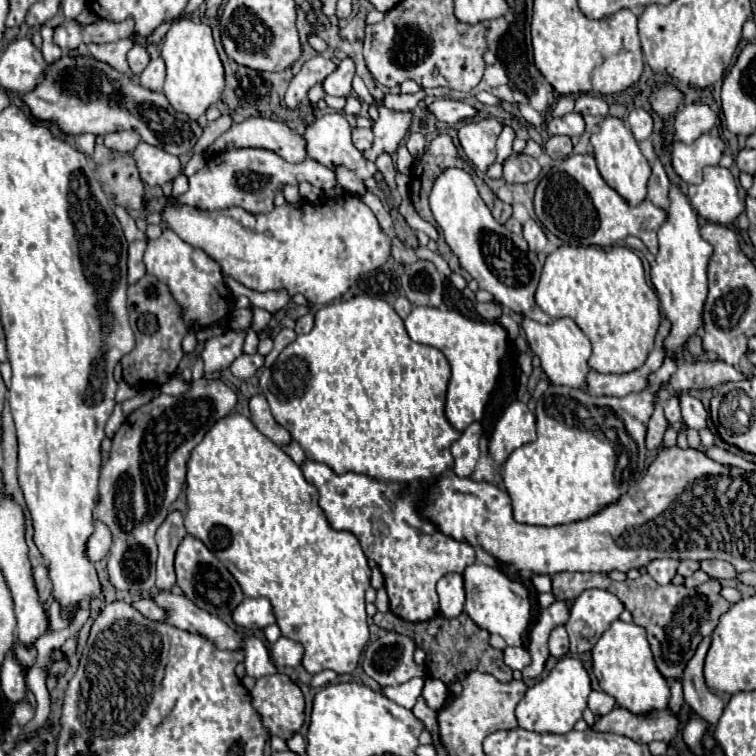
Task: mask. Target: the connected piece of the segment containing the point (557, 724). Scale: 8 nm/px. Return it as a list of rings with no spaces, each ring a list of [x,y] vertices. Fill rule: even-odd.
[[[566,656],[558,660],[554,670],[544,680],[528,688],[524,700],[520,700],[516,708],[518,726],[522,730],[530,730],[538,734],[566,734],[582,718],[582,712],[586,708],[586,698],[590,692],[592,688],[590,688],[588,672],[576,658]]]

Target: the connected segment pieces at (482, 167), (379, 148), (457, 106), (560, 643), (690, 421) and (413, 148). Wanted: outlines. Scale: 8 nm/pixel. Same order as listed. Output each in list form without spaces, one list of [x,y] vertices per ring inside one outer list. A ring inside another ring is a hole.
[[[494,118],[466,122],[458,130],[458,138],[464,148],[464,154],[480,172],[486,172],[486,168],[496,160],[496,140],[500,132],[502,132],[502,124]]]
[[[378,106],[378,112],[380,112],[380,118],[378,122],[374,122],[372,130],[374,130],[374,144],[372,148],[368,148],[364,152],[364,156],[368,160],[376,160],[376,156],[380,152],[390,152],[394,154],[396,148],[400,146],[402,138],[406,136],[408,132],[408,126],[410,126],[410,118],[412,114],[406,112],[406,114],[400,114],[400,112],[392,112],[388,110],[386,106]]]
[[[450,98],[434,100],[432,104],[426,106],[426,112],[430,112],[432,116],[436,116],[438,120],[448,122],[448,124],[458,124],[476,114],[476,110],[470,104],[466,104],[462,100],[450,100]]]
[[[558,626],[552,630],[550,634],[550,654],[554,658],[562,658],[568,654],[568,634],[564,630],[564,626]]]
[[[682,392],[680,396],[680,408],[682,408],[682,420],[688,428],[706,428],[708,426],[708,414],[702,406],[702,402],[694,396],[690,396],[688,392]]]
[[[422,132],[412,134],[412,136],[406,140],[406,146],[408,146],[412,158],[420,158],[420,154],[424,152],[424,144],[426,144],[426,138],[424,138]]]

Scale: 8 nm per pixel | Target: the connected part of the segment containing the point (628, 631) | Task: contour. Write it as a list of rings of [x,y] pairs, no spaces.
[[[614,620],[610,628],[600,636],[600,640],[592,648],[592,670],[598,678],[600,688],[614,696],[616,704],[638,714],[646,714],[654,708],[666,708],[670,700],[670,684],[658,672],[648,640],[646,630],[636,626],[634,622]]]

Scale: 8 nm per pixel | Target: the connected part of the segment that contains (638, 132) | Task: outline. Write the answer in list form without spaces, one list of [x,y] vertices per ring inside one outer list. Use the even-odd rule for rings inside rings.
[[[636,108],[636,110],[632,110],[630,116],[628,116],[628,126],[630,126],[634,138],[636,138],[638,142],[642,142],[642,140],[646,140],[646,138],[652,136],[654,120],[652,120],[652,116],[650,116],[644,108]]]

